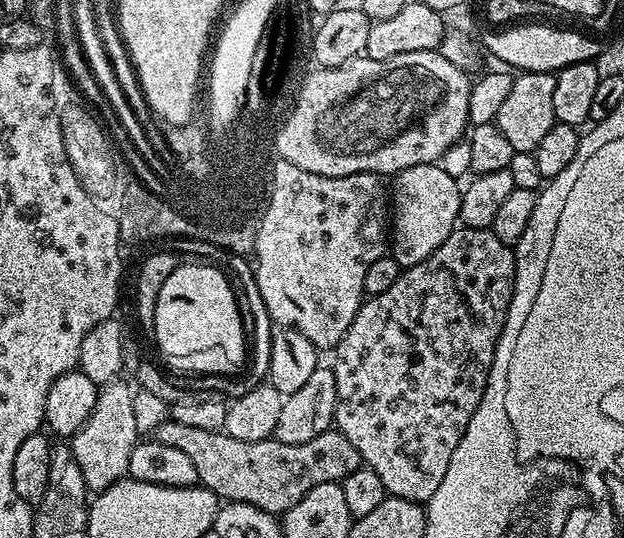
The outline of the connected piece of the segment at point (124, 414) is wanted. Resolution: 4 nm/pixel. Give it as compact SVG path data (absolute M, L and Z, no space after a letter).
M117 378L100 388L98 402L94 402L90 418L86 418L82 430L78 430L70 440L78 470L82 470L86 486L96 494L128 476L130 454L138 443L138 433L134 426L134 388L131 383L123 384L122 381Z

